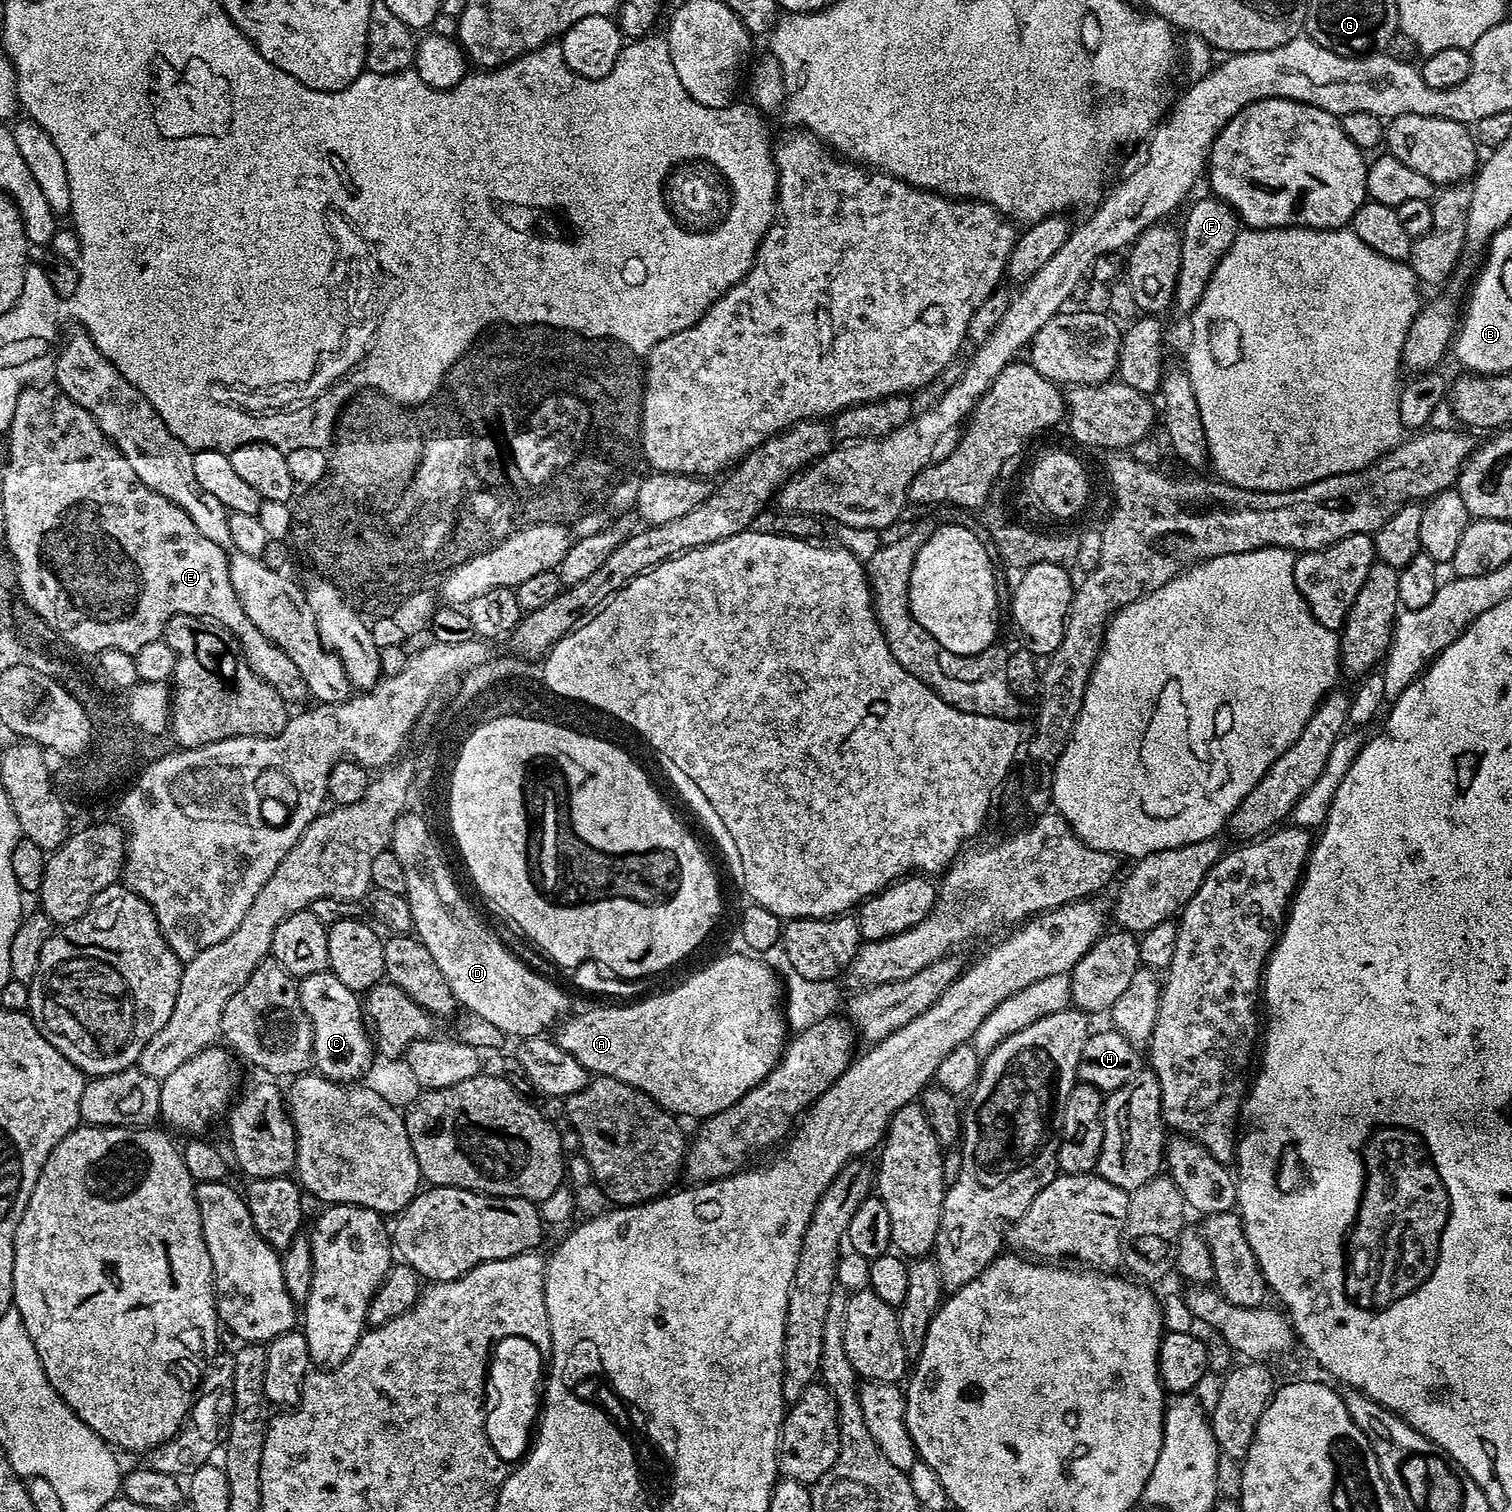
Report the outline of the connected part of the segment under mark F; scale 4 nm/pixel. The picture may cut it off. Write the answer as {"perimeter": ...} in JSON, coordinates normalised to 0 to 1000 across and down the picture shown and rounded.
{"perimeter":[[[797,128],[794,132],[790,132],[789,132],[785,136],[786,141],[783,143],[783,148],[782,147],[780,154],[782,171],[779,179],[776,201],[778,204],[780,203],[783,208],[787,208],[790,205],[791,200],[795,197],[806,173],[813,165],[816,157],[821,152],[820,144],[806,130]]]}

